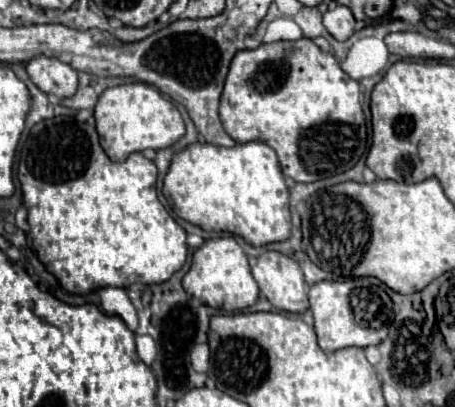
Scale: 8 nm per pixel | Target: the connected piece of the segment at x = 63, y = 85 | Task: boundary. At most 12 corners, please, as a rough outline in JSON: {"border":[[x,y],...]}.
{"border":[[39,55],[27,63],[31,81],[59,99],[77,91],[77,71]]}

